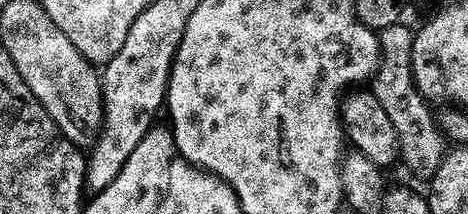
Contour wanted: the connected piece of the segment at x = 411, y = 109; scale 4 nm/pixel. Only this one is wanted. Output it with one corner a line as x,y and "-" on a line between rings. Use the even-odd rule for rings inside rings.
400,28
381,30
378,34
380,40
380,62
370,79
372,95
382,106
382,112
388,117
389,127
398,139
398,150
404,153
404,166
422,184
435,177
446,161
444,154
445,139
438,131
438,126
432,123
432,114
416,87
416,78
412,75
412,55
409,43
404,40

